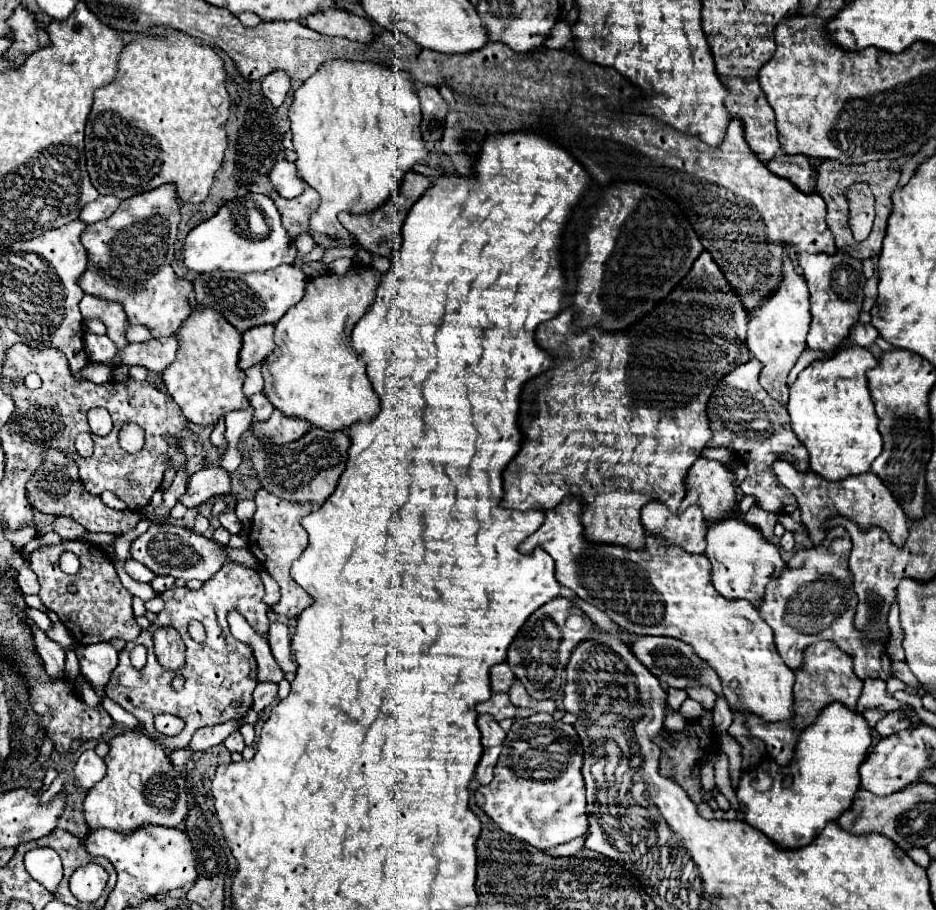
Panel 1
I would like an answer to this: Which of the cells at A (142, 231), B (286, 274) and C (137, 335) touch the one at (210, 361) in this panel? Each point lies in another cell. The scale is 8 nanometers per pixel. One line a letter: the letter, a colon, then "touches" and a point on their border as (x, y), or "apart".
A: touches (186, 318)
B: touches (220, 314)
C: apart

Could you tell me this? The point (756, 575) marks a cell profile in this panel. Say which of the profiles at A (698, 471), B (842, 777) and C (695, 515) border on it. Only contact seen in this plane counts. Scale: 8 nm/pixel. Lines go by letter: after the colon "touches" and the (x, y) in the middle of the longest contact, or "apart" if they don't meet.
A: touches (723, 516)
B: apart
C: touches (705, 537)

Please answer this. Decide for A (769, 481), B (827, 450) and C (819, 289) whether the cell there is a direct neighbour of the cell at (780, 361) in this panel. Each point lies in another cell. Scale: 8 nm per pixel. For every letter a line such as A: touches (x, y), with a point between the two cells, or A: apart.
A: touches (762, 385)
B: touches (788, 395)
C: touches (809, 308)

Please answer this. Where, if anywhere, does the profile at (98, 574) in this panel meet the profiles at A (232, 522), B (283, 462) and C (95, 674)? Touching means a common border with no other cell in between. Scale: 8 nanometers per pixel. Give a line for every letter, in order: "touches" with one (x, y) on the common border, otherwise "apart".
A: apart
B: apart
C: touches (93, 643)

